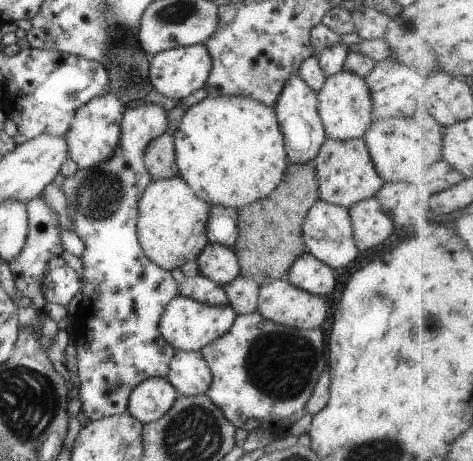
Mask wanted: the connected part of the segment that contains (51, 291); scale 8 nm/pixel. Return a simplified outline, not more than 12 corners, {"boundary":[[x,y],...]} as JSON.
{"boundary":[[66,264],[46,273],[47,302],[65,307],[80,288]]}

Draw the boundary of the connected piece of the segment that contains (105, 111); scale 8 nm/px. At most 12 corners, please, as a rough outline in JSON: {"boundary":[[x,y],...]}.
{"boundary":[[110,91],[76,110],[64,138],[79,169],[112,158],[126,107]]}

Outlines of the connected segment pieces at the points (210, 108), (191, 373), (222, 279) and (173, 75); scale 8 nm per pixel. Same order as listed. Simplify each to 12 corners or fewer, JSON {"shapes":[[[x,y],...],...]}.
{"shapes":[[[206,97],[173,134],[211,205],[266,198],[289,163],[275,106]],[[177,350],[168,382],[182,396],[206,394],[212,372],[201,351]],[[209,242],[200,273],[220,286],[240,276],[235,251]],[[204,45],[151,56],[148,79],[178,102],[205,88],[212,59]]]}

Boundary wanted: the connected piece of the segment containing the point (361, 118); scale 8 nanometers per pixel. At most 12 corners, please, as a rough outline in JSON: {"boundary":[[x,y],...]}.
{"boundary":[[342,69],[317,97],[328,138],[363,138],[372,121],[364,78]]}

